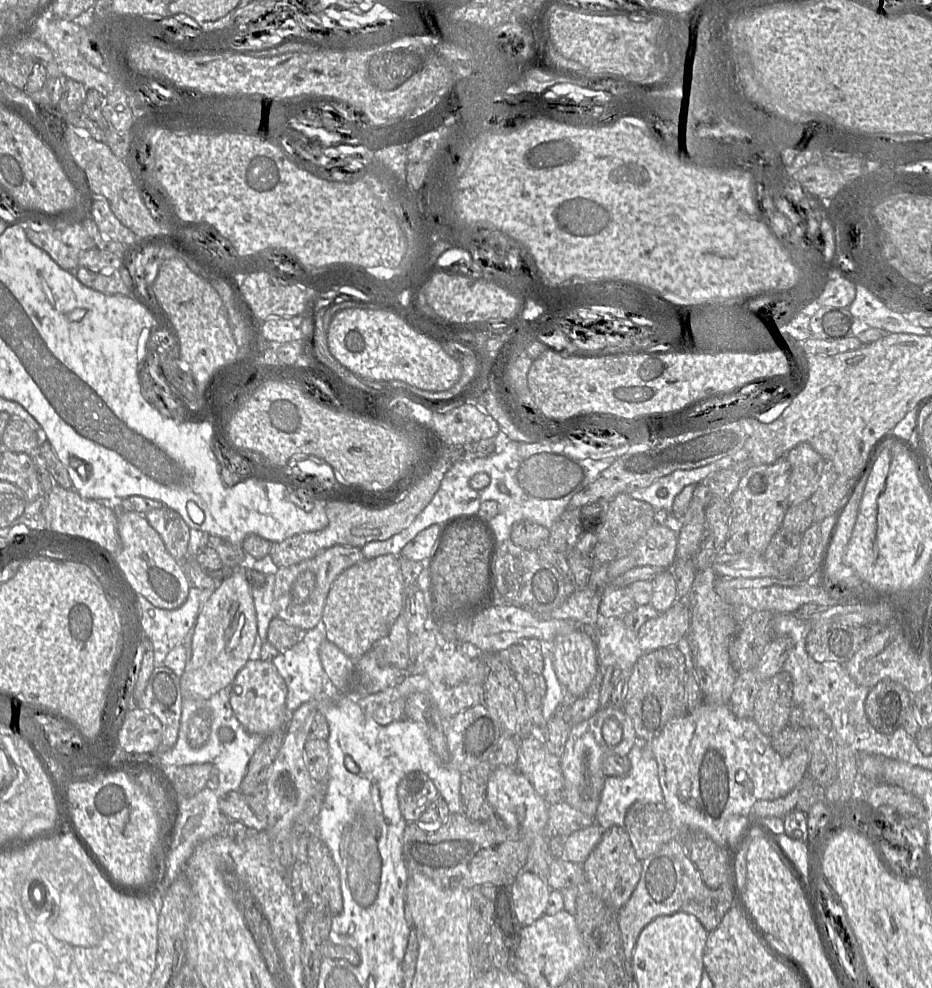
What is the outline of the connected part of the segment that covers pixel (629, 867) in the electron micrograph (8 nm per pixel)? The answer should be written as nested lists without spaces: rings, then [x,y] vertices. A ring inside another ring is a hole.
[[[624,827],[603,829],[597,846],[582,864],[585,880],[593,893],[609,907],[619,911],[631,897],[642,871],[642,862],[636,857],[634,848]]]

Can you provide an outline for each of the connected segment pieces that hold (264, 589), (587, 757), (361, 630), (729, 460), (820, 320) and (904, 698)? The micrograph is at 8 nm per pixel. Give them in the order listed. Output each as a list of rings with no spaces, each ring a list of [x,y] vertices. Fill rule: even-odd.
[[[275,574],[265,576],[265,583],[260,587],[251,587],[251,595],[254,601],[257,634],[249,659],[260,658],[260,650],[267,637],[268,625],[275,615],[273,589]]]
[[[612,704],[599,708],[591,718],[572,726],[560,758],[564,779],[563,800],[583,814],[595,817],[606,778],[602,771],[604,758],[610,755],[626,756],[637,741],[631,718],[623,708],[615,707]],[[610,717],[617,718],[622,727],[622,737],[616,745],[608,744],[602,734],[602,725]]]
[[[388,554],[366,559],[343,571],[332,583],[321,621],[325,626],[326,639],[353,660],[386,637],[404,611],[405,584],[399,557]]]
[[[741,449],[734,454],[699,468],[676,470],[659,478],[648,487],[632,491],[629,495],[634,499],[649,503],[655,510],[671,512],[675,497],[685,486],[699,484],[713,473],[723,469],[730,469],[747,457],[748,452],[745,449]]]
[[[822,306],[811,317],[810,328],[812,338],[834,339],[857,337],[870,327],[855,318],[849,307]]]
[[[883,680],[869,689],[865,712],[872,726],[882,734],[892,734],[903,727],[904,716],[912,704],[912,695],[903,685]]]

